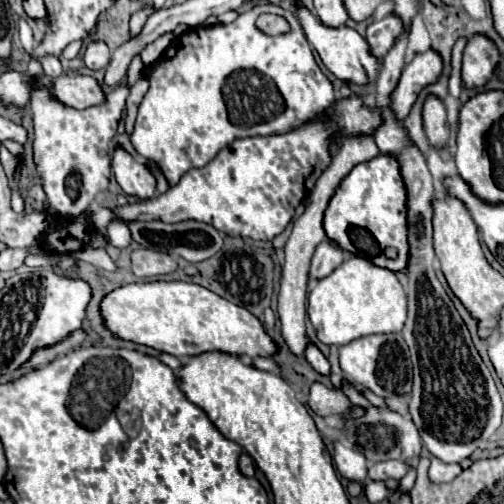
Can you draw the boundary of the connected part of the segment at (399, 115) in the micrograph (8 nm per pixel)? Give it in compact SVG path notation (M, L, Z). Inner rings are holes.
M427 50L417 54L401 72L401 78L391 92L391 112L397 122L403 122L417 100L417 94L441 74L441 58L437 52Z

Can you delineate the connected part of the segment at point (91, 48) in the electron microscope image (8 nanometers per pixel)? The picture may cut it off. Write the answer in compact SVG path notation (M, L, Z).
M89 42L85 50L85 66L91 70L101 70L109 64L111 50L103 42Z

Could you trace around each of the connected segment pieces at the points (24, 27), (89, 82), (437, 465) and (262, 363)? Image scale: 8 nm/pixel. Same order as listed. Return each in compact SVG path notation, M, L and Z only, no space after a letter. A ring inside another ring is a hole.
M20 19L18 24L18 29L19 29L20 41L24 50L27 50L28 54L32 53L35 42L30 26L24 19Z
M61 74L59 78L51 78L51 96L77 110L103 102L103 92L97 80L81 74Z
M431 458L431 466L429 466L429 480L431 482L435 482L435 484L451 482L459 472L461 472L459 464L445 464L439 458Z
M255 358L251 364L257 366L259 370L267 370L267 372L273 372L273 374L279 374L281 372L279 364L273 358Z

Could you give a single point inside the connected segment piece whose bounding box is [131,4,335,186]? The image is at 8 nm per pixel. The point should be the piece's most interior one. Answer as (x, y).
(228, 81)

